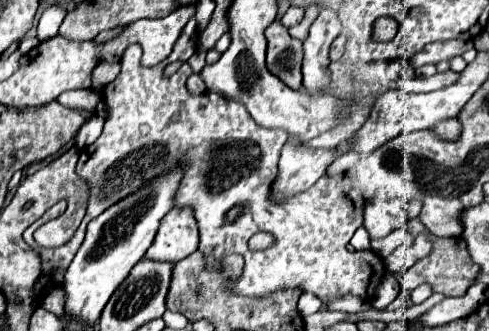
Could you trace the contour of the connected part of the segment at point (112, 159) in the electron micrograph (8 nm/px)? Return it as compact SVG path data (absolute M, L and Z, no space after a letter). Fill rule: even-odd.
M190 19L188 25L182 29L172 53L162 63L158 63L154 67L144 67L140 63L140 57L142 57L142 47L140 45L130 45L124 51L124 57L120 59L122 71L120 71L118 79L112 81L104 89L104 101L110 107L110 117L104 123L102 135L92 145L82 149L78 165L76 165L76 173L82 179L90 181L90 185L92 185L88 209L86 209L86 215L82 219L78 231L74 233L74 237L66 245L60 245L56 249L38 247L34 243L32 233L42 223L62 215L62 211L66 209L64 201L52 205L36 223L32 223L24 231L26 243L32 249L36 249L42 257L42 271L40 278L34 285L34 296L40 299L47 292L47 285L48 292L54 288L52 277L54 277L56 269L70 265L72 257L76 255L78 247L82 245L86 225L94 217L98 217L100 211L104 211L112 203L120 201L122 197L130 195L132 191L136 191L136 187L142 187L142 183L148 183L152 179L152 175L160 175L160 173L168 171L168 167L174 167L174 163L182 155L186 155L188 169L186 169L182 185L178 189L176 207L188 205L188 207L194 209L198 229L200 229L200 247L198 249L206 255L206 265L208 267L218 267L220 269L220 259L230 255L230 253L240 253L246 259L246 267L244 267L242 277L238 277L232 285L234 293L246 295L246 297L254 297L254 295L264 297L264 295L270 295L276 289L300 287L302 291L314 293L322 301L344 295L344 293L358 295L360 299L368 299L368 297L372 299L378 285L380 285L380 281L382 281L382 277L384 277L384 263L372 251L348 251L346 249L346 245L350 243L356 229L362 227L362 223L364 223L364 205L356 207L354 201L350 199L350 191L354 189L352 177L348 173L340 173L340 175L332 175L332 177L326 175L326 177L320 177L310 189L294 195L294 199L286 199L286 203L270 203L270 183L274 183L274 175L278 175L278 155L280 155L280 149L286 143L288 135L286 135L286 131L260 127L250 117L246 107L242 107L242 103L238 103L238 101L226 99L222 95L212 95L212 93L192 95L186 89L186 81L188 76L192 74L192 70L186 61L196 51L196 39L198 39L196 19ZM172 61L180 61L180 69L174 75L166 77L164 67L170 65ZM258 231L270 233L274 237L274 243L264 251L250 251L248 249L248 239Z

